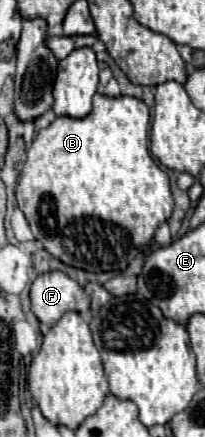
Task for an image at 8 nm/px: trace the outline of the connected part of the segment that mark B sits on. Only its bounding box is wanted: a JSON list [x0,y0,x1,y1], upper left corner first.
[17,95,173,273]

